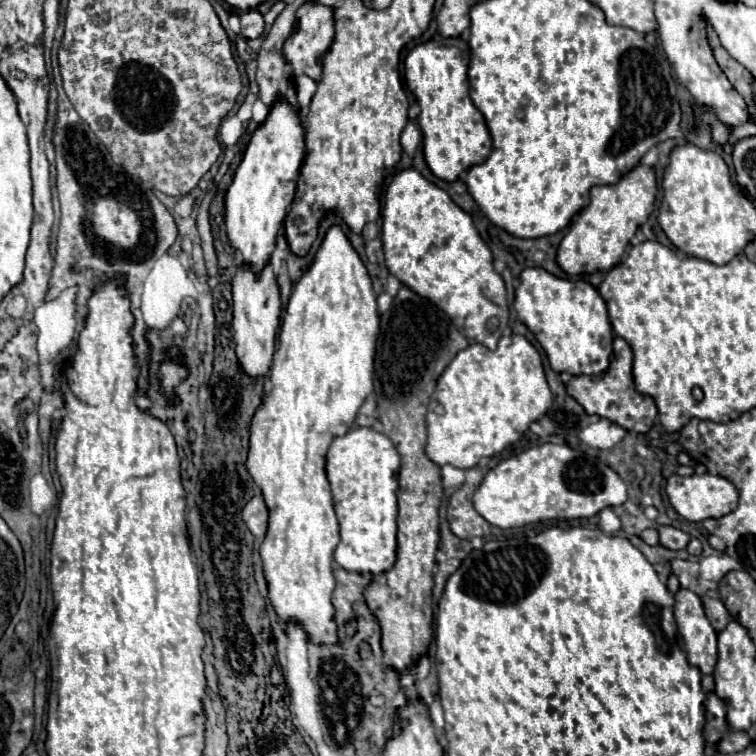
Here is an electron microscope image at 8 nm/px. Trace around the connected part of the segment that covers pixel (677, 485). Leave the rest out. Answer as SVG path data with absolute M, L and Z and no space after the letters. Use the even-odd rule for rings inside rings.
M710 473L704 475L690 475L690 477L680 477L680 475L670 475L666 481L666 495L670 499L670 505L678 515L682 515L688 521L704 521L704 519L718 519L728 515L736 503L738 503L738 491L736 487L724 479L724 477L714 477Z

